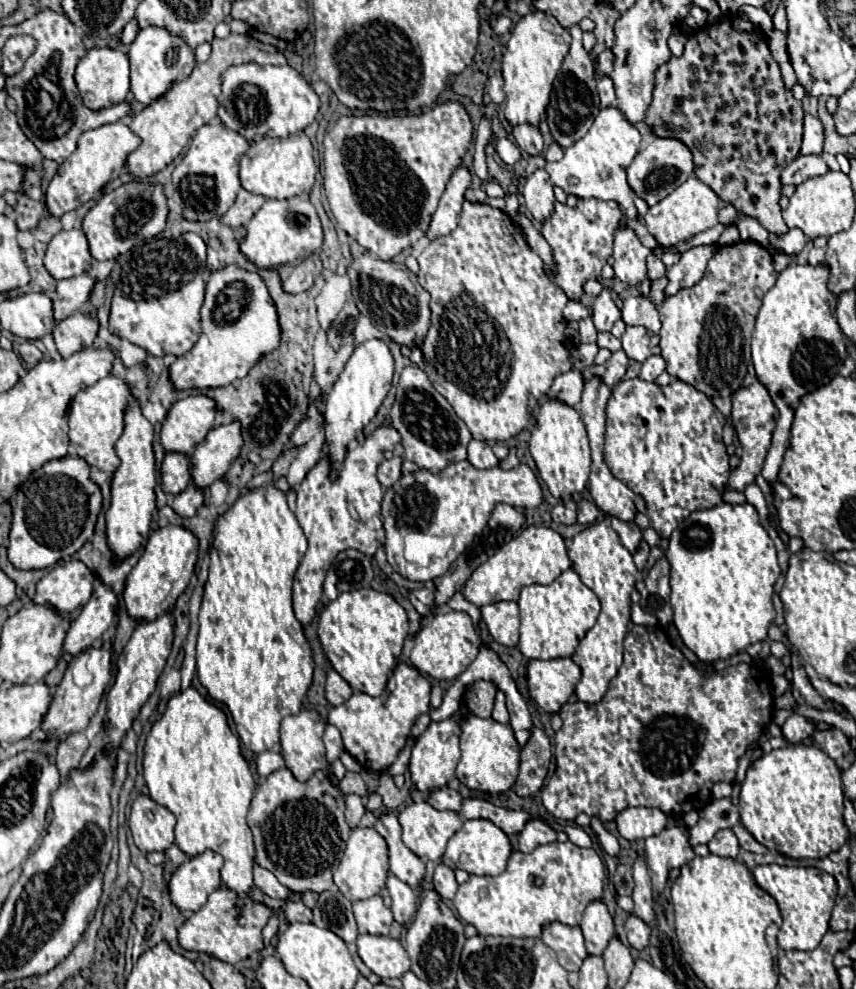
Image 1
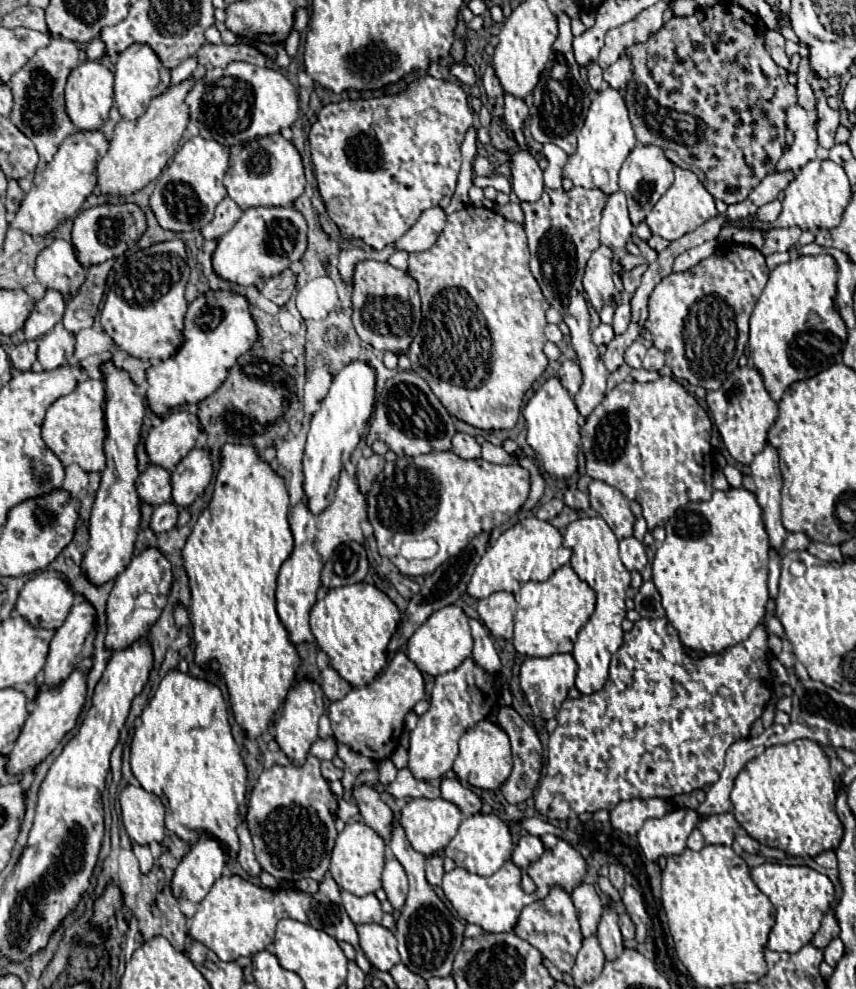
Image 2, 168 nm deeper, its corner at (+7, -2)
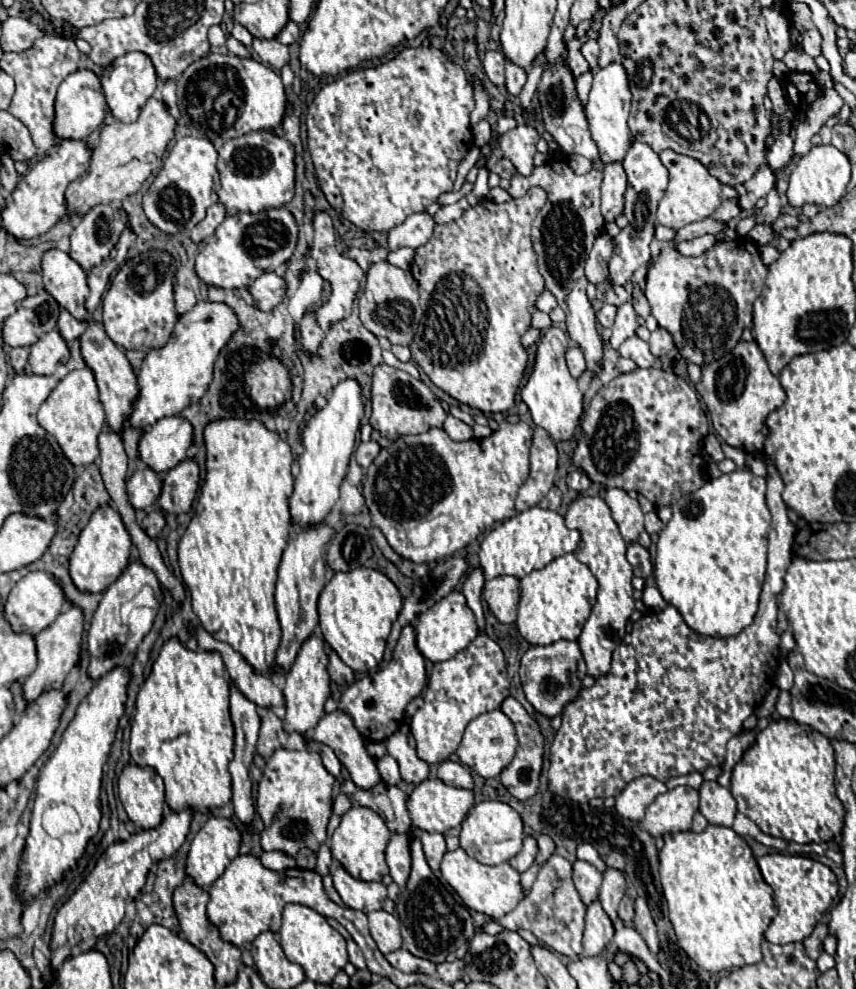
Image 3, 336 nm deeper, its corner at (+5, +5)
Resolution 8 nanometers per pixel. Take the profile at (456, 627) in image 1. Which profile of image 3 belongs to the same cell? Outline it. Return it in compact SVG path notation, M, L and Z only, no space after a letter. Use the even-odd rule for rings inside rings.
M453 591L419 617L419 623L415 625L415 633L417 633L415 637L417 649L421 651L421 655L433 663L439 663L463 651L477 637L477 625L475 625L473 613L465 603L465 597L459 591Z

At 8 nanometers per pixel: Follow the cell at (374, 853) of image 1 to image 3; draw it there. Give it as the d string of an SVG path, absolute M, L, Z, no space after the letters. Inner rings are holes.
M355 805L343 815L341 825L335 829L331 837L331 853L333 859L339 861L351 877L361 881L381 881L389 873L385 863L385 847L389 843L389 837L391 833L385 821L375 811Z

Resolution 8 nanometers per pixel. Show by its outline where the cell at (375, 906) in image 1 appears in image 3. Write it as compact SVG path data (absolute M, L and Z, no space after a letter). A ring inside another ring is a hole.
M337 865L337 869L333 871L333 885L345 905L363 913L381 909L387 897L387 889L383 883L367 883L353 879L341 865Z

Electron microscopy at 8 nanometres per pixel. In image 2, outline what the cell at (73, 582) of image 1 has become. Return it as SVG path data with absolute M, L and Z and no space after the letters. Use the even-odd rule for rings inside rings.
M55 570L35 574L19 592L15 610L35 628L57 630L73 604L71 584Z

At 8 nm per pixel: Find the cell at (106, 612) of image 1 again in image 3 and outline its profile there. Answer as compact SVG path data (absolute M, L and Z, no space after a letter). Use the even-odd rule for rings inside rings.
M77 605L67 607L55 621L53 625L49 625L45 631L41 631L35 641L37 641L37 657L39 657L39 665L37 669L23 681L23 693L27 697L27 701L37 699L43 691L49 691L53 687L61 687L67 673L75 667L75 663L79 661L79 653L81 653L81 639L83 639L83 609Z

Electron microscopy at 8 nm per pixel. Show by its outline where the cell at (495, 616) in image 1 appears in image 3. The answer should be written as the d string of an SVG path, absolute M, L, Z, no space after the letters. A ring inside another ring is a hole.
M503 575L485 581L483 599L487 601L491 613L499 619L499 623L515 623L519 605L519 579Z

